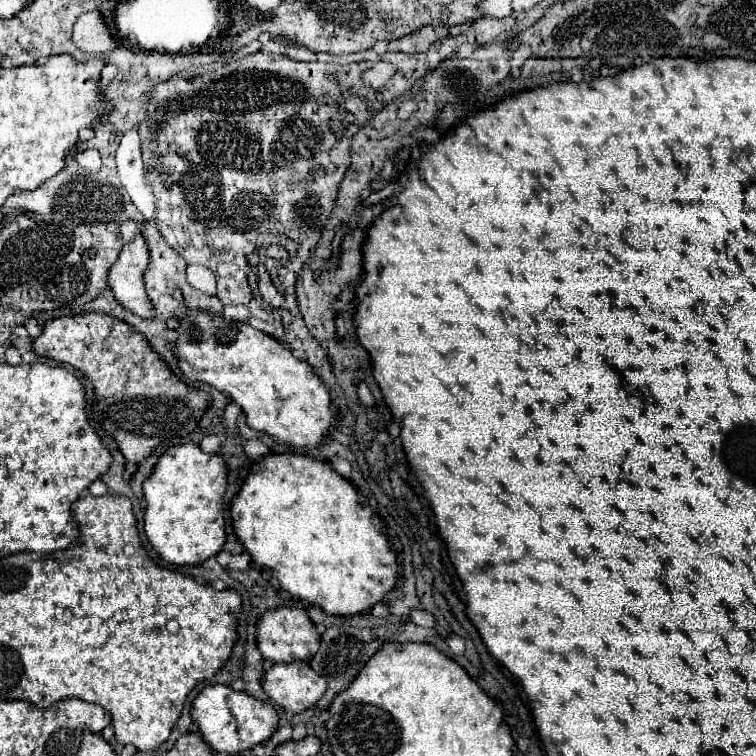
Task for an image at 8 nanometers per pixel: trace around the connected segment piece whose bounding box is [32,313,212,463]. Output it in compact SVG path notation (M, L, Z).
M80 313L78 317L70 315L52 319L44 325L44 333L38 339L34 339L32 347L34 353L38 353L40 357L50 357L58 363L68 363L70 367L78 369L86 379L92 381L96 393L94 415L118 443L122 455L132 463L142 463L148 455L152 455L152 451L160 443L186 437L188 433L192 433L198 421L202 419L204 411L212 405L212 397L206 391L188 387L170 371L170 367L150 347L150 343L140 331L134 331L134 327L110 315Z

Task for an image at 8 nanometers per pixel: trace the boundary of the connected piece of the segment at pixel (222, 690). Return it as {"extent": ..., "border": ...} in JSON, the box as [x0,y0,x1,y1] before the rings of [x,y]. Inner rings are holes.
{"extent":[192,685,278,755],"border":[[[208,685],[204,687],[192,705],[192,719],[198,725],[202,737],[216,753],[240,755],[242,751],[252,749],[254,745],[264,743],[278,727],[278,713],[276,709],[266,703],[258,701],[242,691],[234,691],[228,685]]]}

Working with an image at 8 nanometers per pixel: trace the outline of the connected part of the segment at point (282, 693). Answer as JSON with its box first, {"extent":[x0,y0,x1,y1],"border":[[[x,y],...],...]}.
{"extent":[262,661,326,713],"border":[[[306,661],[276,663],[266,671],[262,687],[268,697],[286,711],[302,713],[322,699],[326,693],[326,679]]]}

